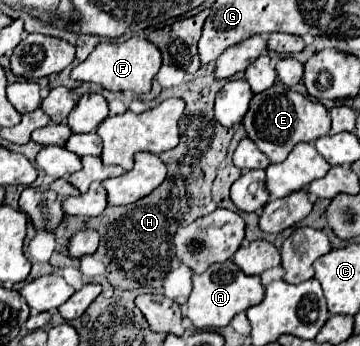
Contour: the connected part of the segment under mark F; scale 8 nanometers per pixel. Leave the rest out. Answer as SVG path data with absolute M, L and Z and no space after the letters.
M127 38L125 42L101 42L85 62L73 68L71 78L83 80L83 82L95 82L103 84L107 90L123 92L131 90L135 94L147 94L151 90L151 82L155 74L161 68L161 52L155 44L151 44L145 38Z

